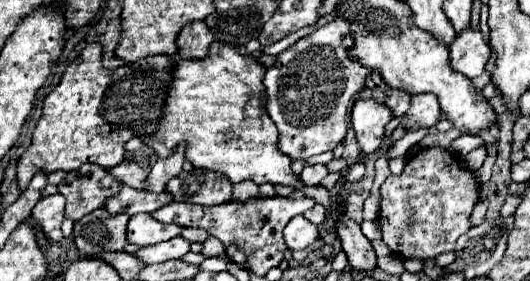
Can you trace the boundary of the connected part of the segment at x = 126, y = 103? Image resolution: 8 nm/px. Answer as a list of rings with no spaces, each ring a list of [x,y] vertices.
[[[89,43],[81,55],[71,61],[61,77],[61,83],[45,97],[43,115],[35,125],[31,145],[17,161],[17,181],[19,189],[25,191],[33,175],[51,173],[51,171],[75,171],[83,163],[95,163],[99,167],[111,169],[119,165],[125,157],[123,143],[129,137],[145,137],[157,129],[157,121],[161,115],[161,105],[167,95],[169,83],[173,75],[173,59],[167,55],[155,55],[147,59],[139,59],[133,65],[125,65],[121,69],[109,71],[101,65],[101,47],[97,43]]]

